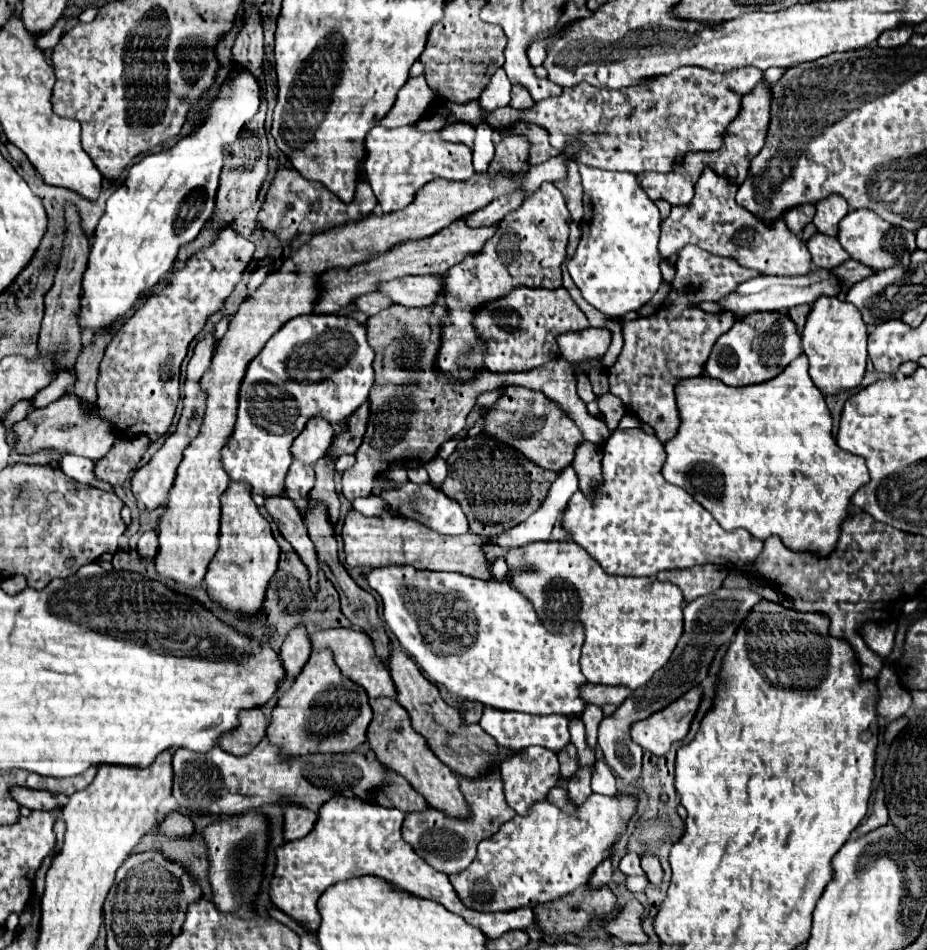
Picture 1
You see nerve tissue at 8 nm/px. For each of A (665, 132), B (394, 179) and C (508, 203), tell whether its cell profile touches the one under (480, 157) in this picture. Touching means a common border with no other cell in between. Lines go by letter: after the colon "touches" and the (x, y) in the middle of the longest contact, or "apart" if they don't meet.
A: touches (489, 127)
B: touches (472, 161)
C: apart

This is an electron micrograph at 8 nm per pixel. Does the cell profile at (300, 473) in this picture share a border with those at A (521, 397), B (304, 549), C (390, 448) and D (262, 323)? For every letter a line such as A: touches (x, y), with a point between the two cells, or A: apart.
A: apart
B: touches (291, 498)
C: apart
D: apart

